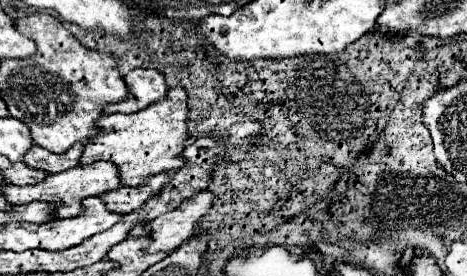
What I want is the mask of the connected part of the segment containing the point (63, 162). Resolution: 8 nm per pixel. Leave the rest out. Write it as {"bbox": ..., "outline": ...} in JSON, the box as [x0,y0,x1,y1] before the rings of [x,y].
{"bbox":[22,142,84,174],"outline":[[[76,142],[72,148],[68,148],[68,152],[62,152],[62,154],[54,154],[54,152],[40,148],[40,146],[34,146],[32,150],[28,150],[24,154],[22,160],[30,168],[44,170],[44,172],[52,174],[52,172],[64,172],[68,168],[78,166],[82,150],[84,150],[84,144],[80,144],[80,142]]]}

